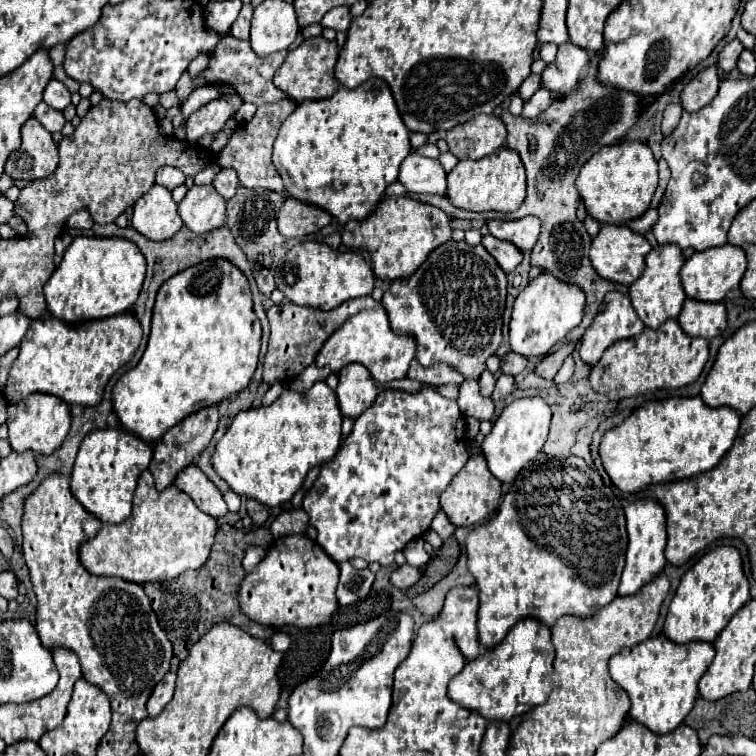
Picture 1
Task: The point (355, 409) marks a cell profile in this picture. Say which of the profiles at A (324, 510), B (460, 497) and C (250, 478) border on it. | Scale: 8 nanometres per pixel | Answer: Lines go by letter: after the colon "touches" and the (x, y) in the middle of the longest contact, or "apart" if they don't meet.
A: touches (370, 405)
B: apart
C: touches (338, 403)

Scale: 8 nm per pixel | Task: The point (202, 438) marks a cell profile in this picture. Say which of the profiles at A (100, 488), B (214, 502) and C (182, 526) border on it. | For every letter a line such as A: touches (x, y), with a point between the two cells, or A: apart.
A: touches (152, 456)
B: touches (180, 471)
C: touches (154, 482)

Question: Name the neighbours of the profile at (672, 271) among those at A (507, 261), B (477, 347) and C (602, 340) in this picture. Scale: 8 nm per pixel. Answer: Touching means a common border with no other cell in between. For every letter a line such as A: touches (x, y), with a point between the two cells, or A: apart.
A: apart
B: apart
C: touches (635, 310)

